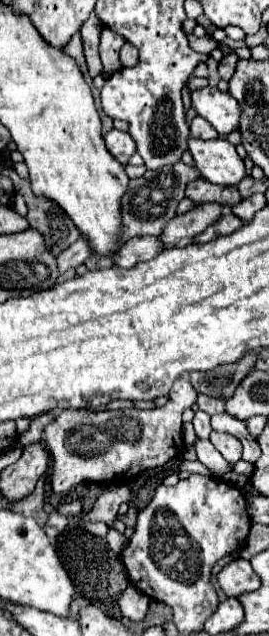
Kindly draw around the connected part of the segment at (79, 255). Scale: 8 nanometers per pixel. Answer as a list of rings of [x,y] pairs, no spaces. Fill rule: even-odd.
[[[80,236],[70,248],[66,248],[66,250],[58,256],[58,268],[60,268],[60,272],[66,272],[68,268],[76,268],[76,266],[80,266],[88,256],[94,256],[92,246],[90,246],[88,238]]]

